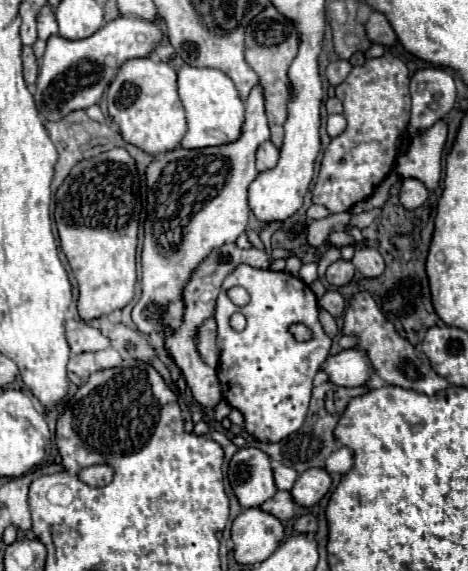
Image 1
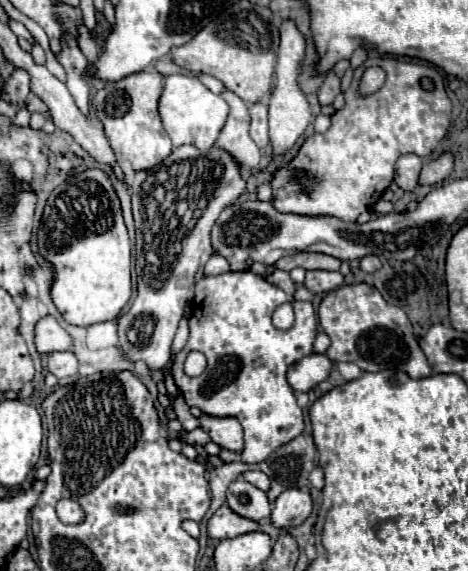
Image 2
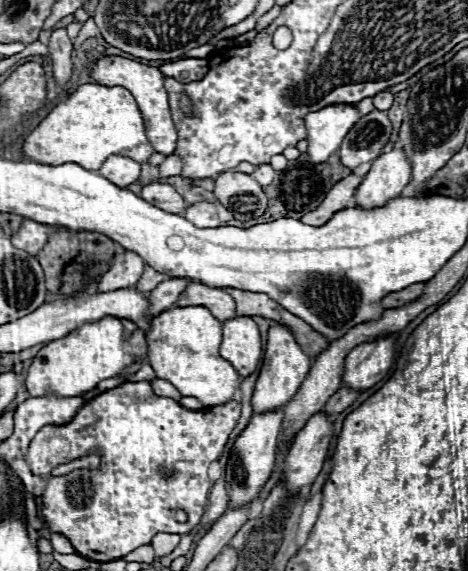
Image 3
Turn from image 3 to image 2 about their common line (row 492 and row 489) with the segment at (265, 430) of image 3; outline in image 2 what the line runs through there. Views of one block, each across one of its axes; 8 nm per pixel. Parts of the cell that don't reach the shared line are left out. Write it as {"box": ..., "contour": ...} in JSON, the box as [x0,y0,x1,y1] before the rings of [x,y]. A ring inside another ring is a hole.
{"box":[226,478,270,522],"contour":[[[238,478],[228,486],[226,492],[228,506],[242,518],[260,522],[262,518],[270,516],[270,502],[266,494],[252,484],[246,484],[246,480]]]}

